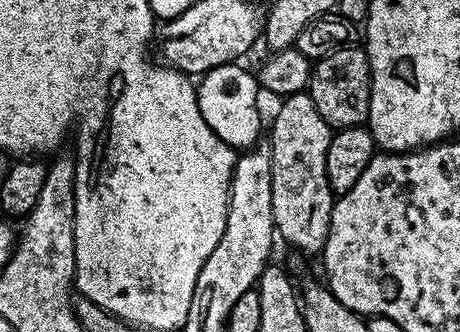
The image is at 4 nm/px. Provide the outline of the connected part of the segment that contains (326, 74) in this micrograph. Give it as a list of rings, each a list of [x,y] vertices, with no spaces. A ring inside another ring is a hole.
[[[350,45],[341,47],[335,53],[312,64],[307,93],[311,101],[315,101],[315,109],[319,109],[319,117],[323,117],[323,121],[327,121],[330,128],[360,127],[369,122],[372,84],[373,74],[369,56],[360,46]]]

